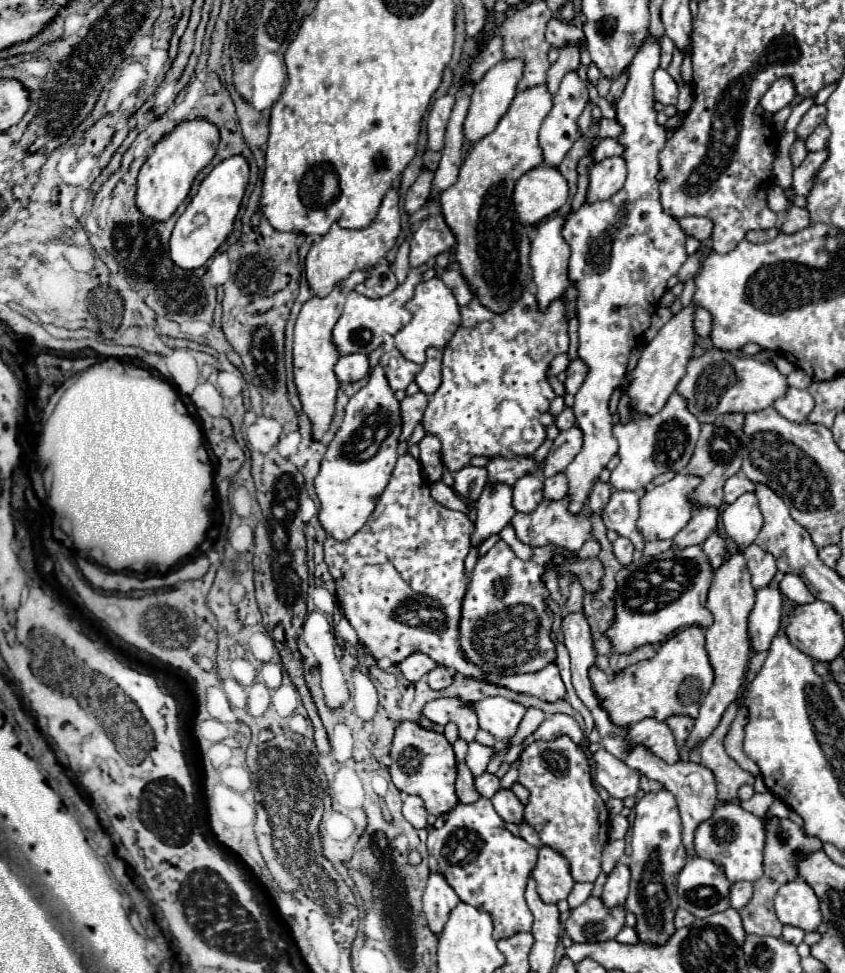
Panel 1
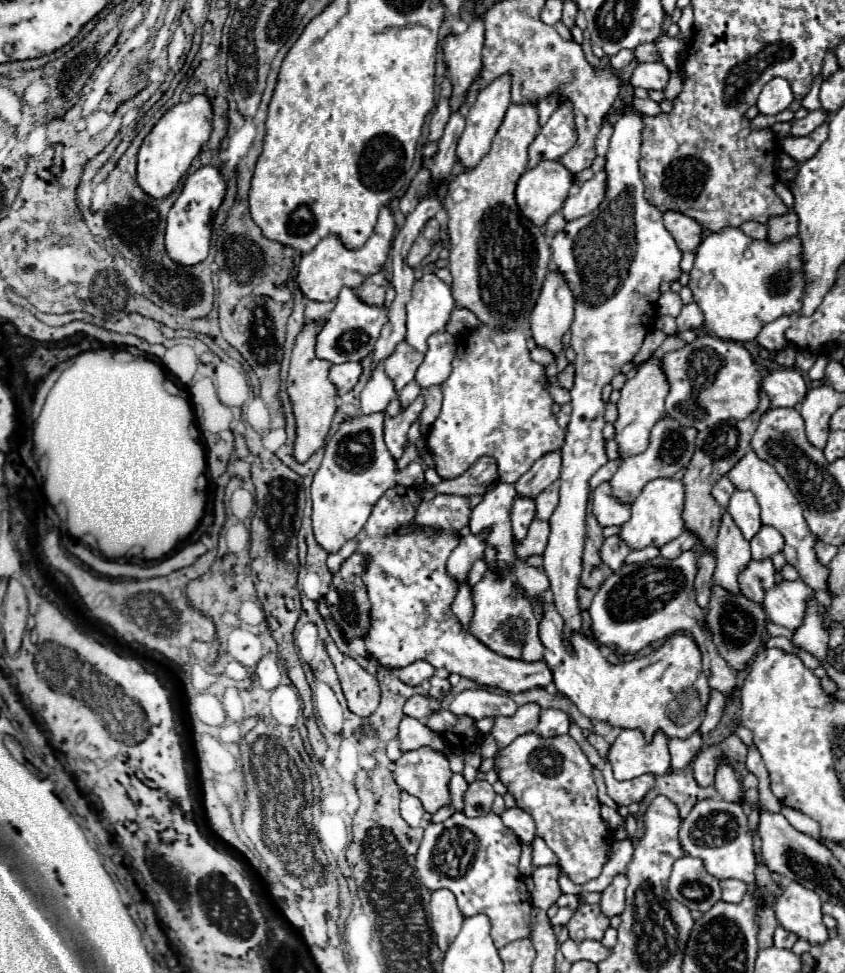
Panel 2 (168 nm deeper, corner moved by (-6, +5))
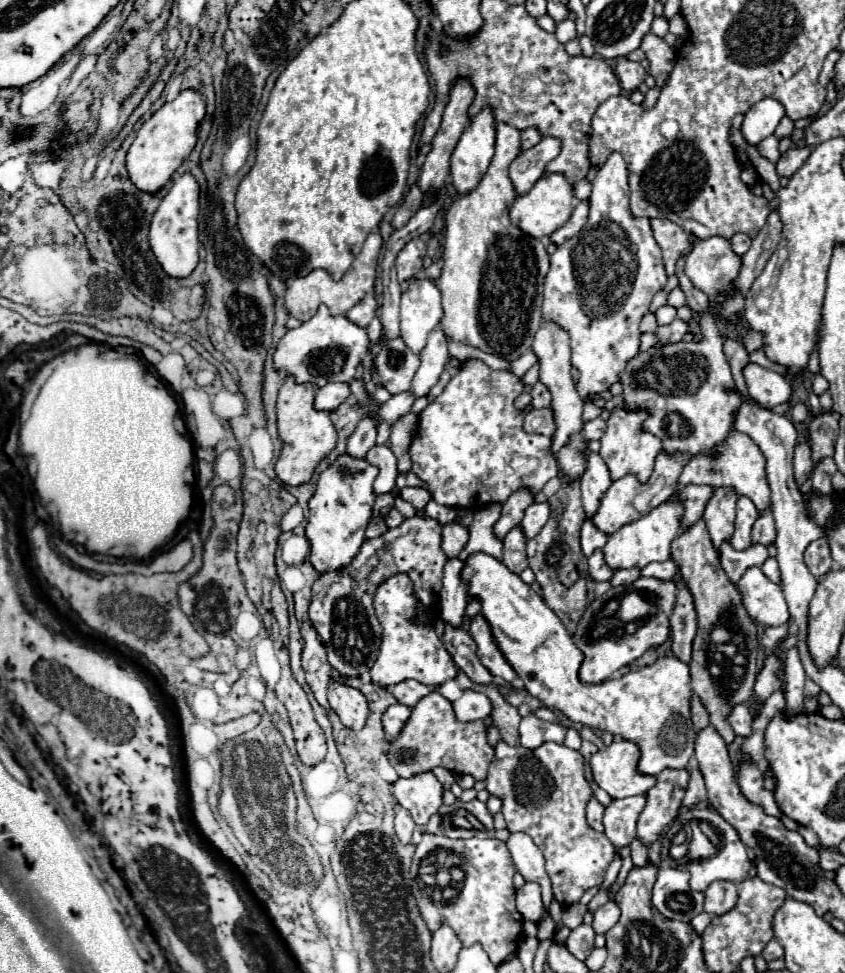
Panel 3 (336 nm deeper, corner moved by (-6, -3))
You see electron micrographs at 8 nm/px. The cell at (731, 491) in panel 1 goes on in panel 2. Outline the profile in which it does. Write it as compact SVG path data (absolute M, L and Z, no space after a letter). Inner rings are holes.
M722 476L722 478L712 486L712 498L714 498L722 508L726 508L726 506L728 506L728 500L730 500L730 496L732 496L734 490L736 490L736 488L730 484L730 480L728 480L726 476Z

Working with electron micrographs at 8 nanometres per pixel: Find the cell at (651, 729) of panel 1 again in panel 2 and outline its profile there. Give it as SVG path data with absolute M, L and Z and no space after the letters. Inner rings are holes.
M622 730L608 750L608 762L616 780L632 780L642 774L666 774L670 770L668 740L646 744L640 730Z

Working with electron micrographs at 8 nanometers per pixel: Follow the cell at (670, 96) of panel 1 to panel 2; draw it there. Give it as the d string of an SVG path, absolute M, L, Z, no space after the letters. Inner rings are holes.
M640 62L636 64L634 72L632 72L632 86L640 86L646 90L664 90L668 84L670 72L662 62L654 62L654 64L646 64Z

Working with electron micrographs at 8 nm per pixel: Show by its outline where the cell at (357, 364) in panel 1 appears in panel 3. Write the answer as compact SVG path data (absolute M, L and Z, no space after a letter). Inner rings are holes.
M330 382L322 388L316 390L316 400L314 400L314 406L318 410L336 410L346 398L350 396L350 386L346 382Z

